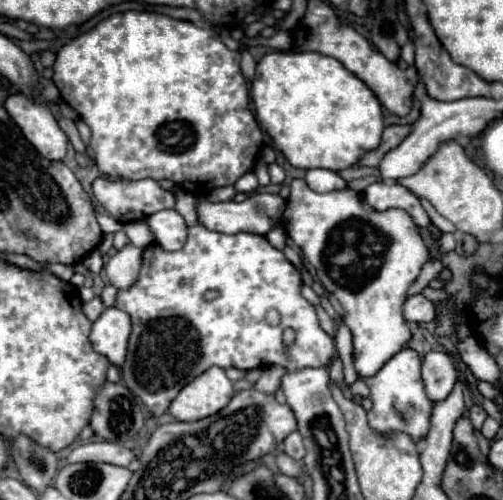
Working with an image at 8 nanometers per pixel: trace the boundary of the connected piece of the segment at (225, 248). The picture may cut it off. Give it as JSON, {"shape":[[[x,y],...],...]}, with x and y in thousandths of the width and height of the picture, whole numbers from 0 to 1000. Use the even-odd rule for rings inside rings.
{"shape":[[[394,444],[390,452],[374,456],[370,488],[350,504],[330,504],[314,496],[314,488],[298,488],[286,500],[274,564],[254,580],[235,584],[231,612],[262,636],[262,668],[250,728],[243,732],[243,756],[266,792],[274,792],[306,832],[326,828],[362,772],[378,768],[421,732],[445,740],[561,732],[569,744],[592,744],[612,732],[648,732],[668,708],[664,676],[636,656],[624,612],[600,592],[596,544],[569,520],[561,500],[545,496],[517,468],[473,464],[457,472],[421,464]],[[417,584],[429,584],[429,592],[417,596]],[[569,656],[588,664],[588,684],[577,704],[565,700],[561,708],[561,660]],[[330,724],[358,724],[358,764],[350,744],[354,728]]]}

